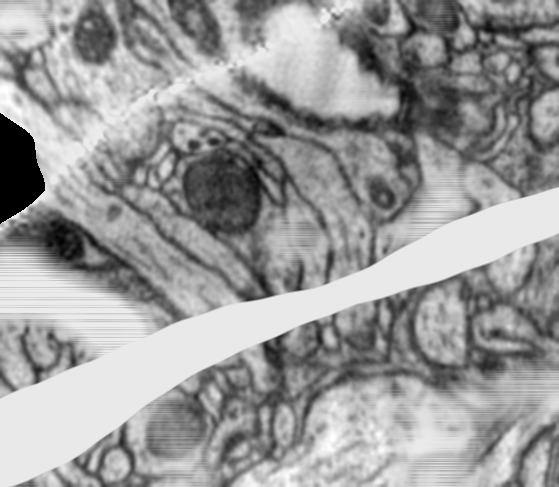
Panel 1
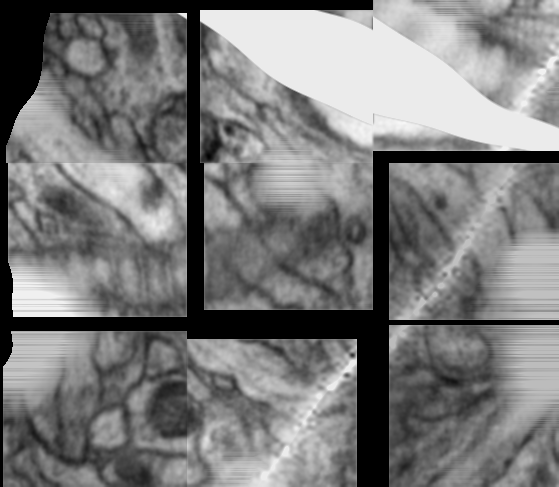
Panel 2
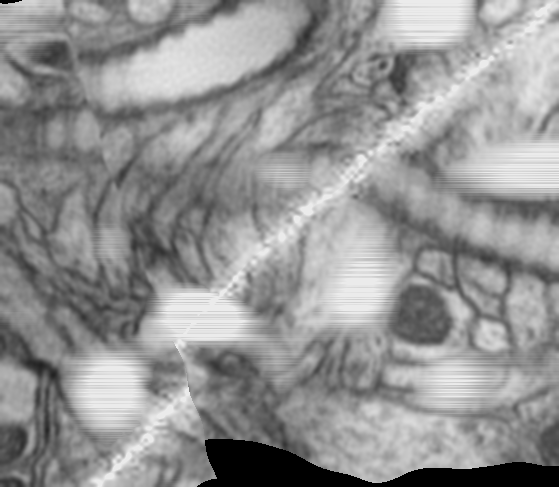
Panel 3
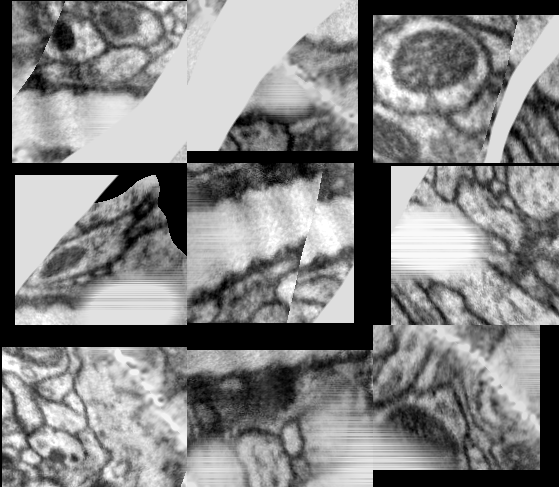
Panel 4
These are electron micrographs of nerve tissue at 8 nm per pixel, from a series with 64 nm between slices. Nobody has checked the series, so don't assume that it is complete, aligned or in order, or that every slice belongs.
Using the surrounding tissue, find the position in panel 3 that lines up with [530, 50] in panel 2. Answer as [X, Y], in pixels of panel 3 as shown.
[109, 53]

